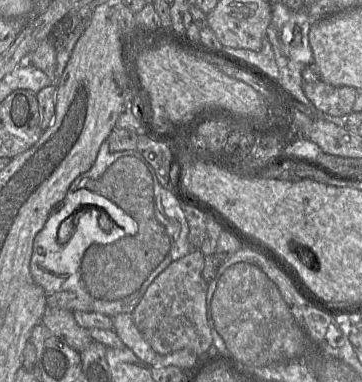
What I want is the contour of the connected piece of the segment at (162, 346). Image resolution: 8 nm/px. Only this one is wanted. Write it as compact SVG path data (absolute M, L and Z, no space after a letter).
M199 249L173 261L148 286L132 312L132 319L142 337L158 354L167 355L178 350L191 350L201 362L213 344L206 316L208 283L202 278L205 256Z

